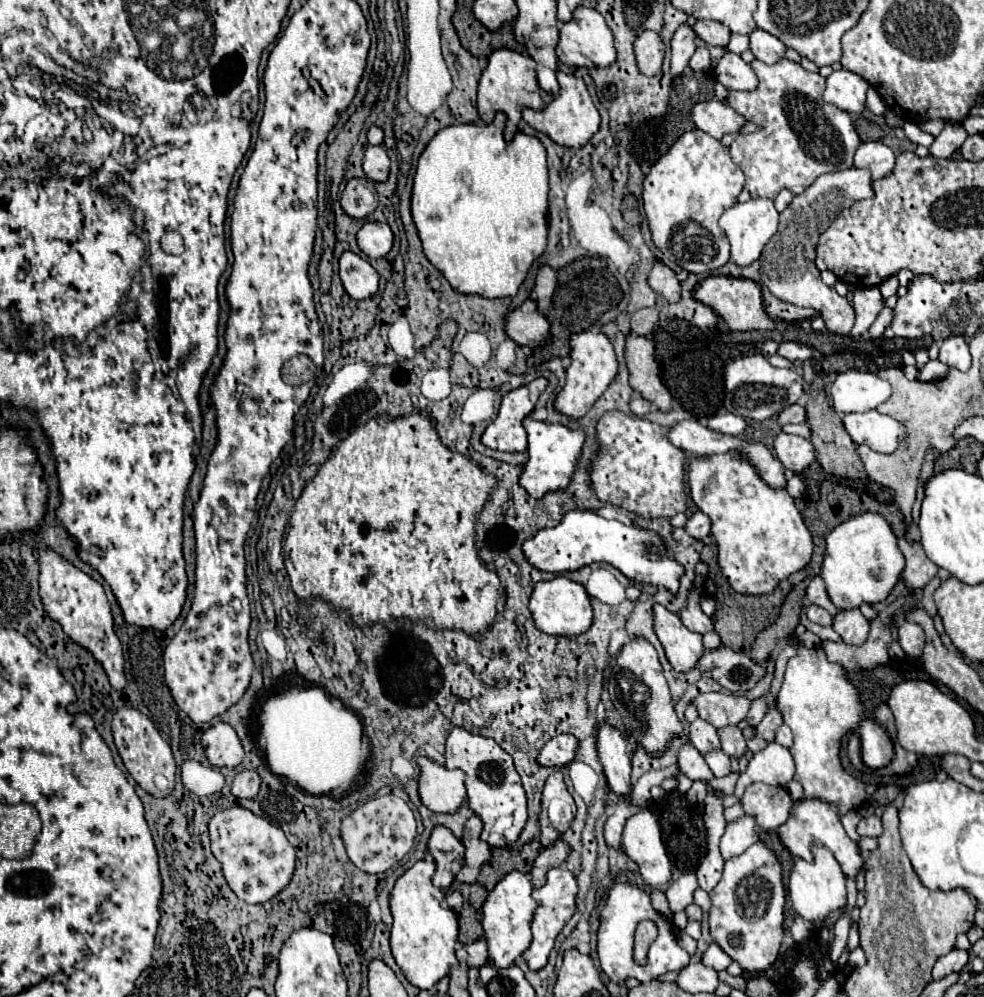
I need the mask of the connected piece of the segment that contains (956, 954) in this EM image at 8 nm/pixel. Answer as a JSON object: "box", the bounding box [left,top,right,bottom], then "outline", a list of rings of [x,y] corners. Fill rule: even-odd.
{"box":[932,949,968,981],"outline":[[[952,949],[948,955],[940,957],[940,959],[934,963],[934,969],[932,969],[932,981],[942,979],[942,977],[946,977],[946,975],[950,975],[950,973],[962,971],[966,963],[968,963],[968,951]]]}

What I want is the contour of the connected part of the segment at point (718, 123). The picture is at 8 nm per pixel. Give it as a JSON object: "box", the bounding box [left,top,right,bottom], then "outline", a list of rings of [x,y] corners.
{"box":[692,99,746,139],"outline":[[[716,99],[694,105],[692,119],[700,131],[714,139],[722,139],[726,133],[734,135],[746,125],[746,119],[740,113]]]}

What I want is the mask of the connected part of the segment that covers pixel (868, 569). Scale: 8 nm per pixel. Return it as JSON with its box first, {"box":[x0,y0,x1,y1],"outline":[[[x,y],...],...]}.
{"box":[821,513,904,609],"outline":[[[862,513],[846,519],[826,537],[821,576],[832,603],[840,609],[858,609],[862,603],[884,601],[904,569],[904,555],[888,521],[878,513]]]}

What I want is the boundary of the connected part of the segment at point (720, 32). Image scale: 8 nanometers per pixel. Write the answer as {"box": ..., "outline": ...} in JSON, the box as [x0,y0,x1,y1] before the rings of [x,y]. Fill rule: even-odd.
{"box":[694,19,732,47],"outline":[[[704,19],[696,21],[694,31],[702,41],[706,41],[708,45],[718,45],[718,47],[726,47],[730,41],[730,35],[732,35],[732,31],[726,25],[714,23],[714,21],[704,21]]]}

